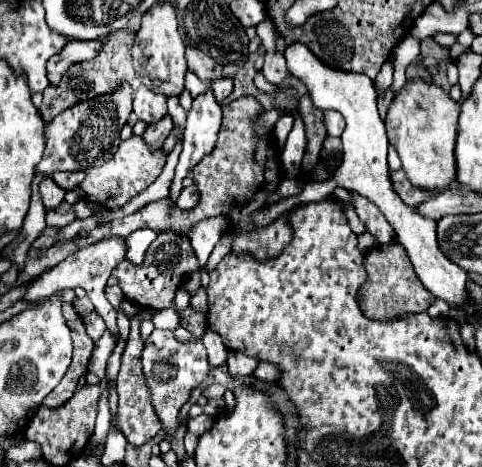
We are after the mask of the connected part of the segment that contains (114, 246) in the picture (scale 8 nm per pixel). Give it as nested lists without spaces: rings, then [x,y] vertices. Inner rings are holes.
[[[116,235],[106,237],[106,239],[98,241],[98,243],[92,243],[92,245],[84,247],[84,249],[72,253],[70,257],[66,257],[62,263],[58,263],[56,267],[52,267],[52,269],[50,269],[48,273],[44,273],[42,277],[34,279],[22,299],[24,299],[24,301],[36,301],[36,299],[42,299],[44,295],[54,295],[54,293],[60,291],[60,289],[76,289],[76,287],[82,287],[82,289],[86,289],[86,295],[88,295],[90,301],[94,303],[98,315],[106,321],[106,327],[110,329],[110,333],[114,335],[114,339],[120,341],[120,331],[118,331],[118,325],[116,325],[116,309],[108,303],[108,299],[106,299],[106,295],[104,295],[104,287],[106,287],[106,281],[108,281],[112,269],[114,269],[118,263],[124,261],[126,251],[128,251],[126,239],[124,239],[124,237],[116,237]]]

